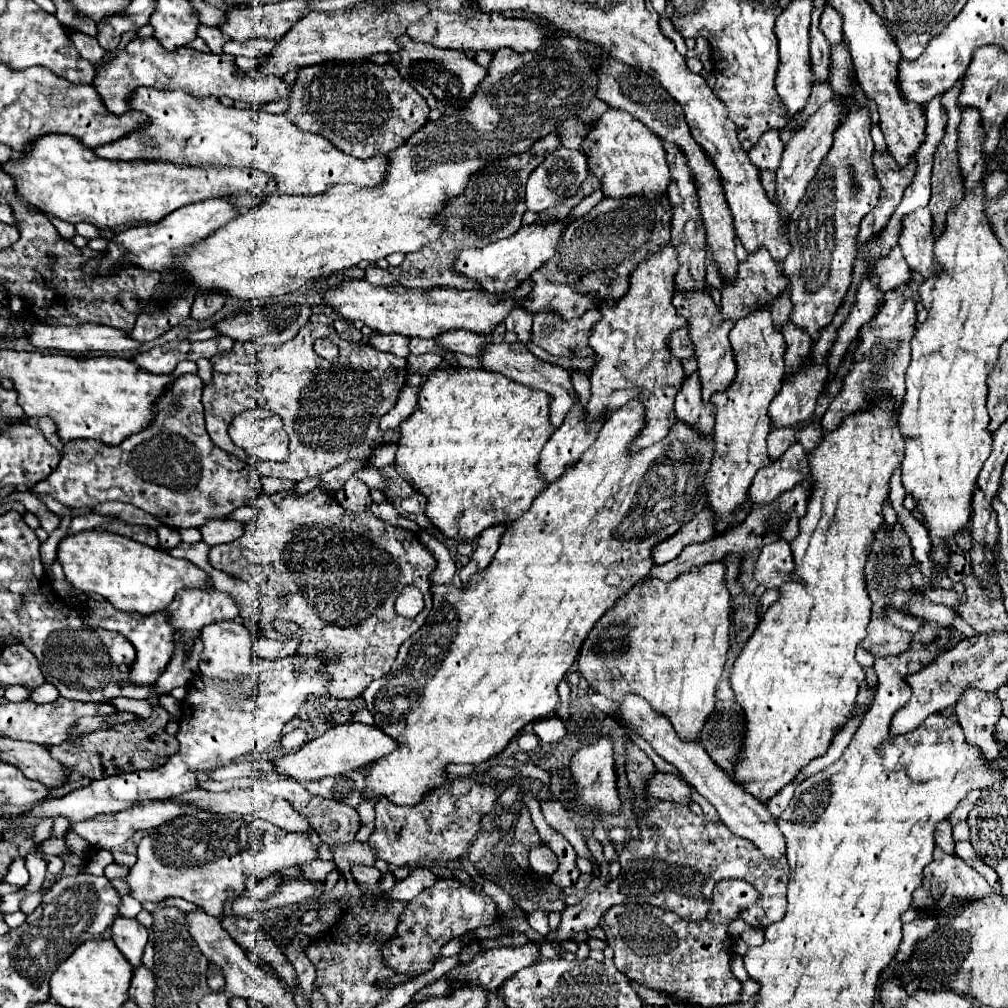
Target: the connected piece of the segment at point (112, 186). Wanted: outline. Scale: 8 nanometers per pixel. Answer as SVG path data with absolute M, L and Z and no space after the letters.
M44 135L32 143L32 151L24 153L18 161L8 161L2 169L16 181L18 195L26 197L46 215L54 215L62 221L72 225L86 221L98 229L116 229L132 227L140 223L156 223L158 219L166 217L168 213L192 205L204 199L226 197L226 199L240 199L244 203L244 211L252 211L260 207L260 185L254 179L252 169L240 167L180 167L178 163L164 163L164 161L108 161L98 155L86 145L80 145L78 139L68 135Z

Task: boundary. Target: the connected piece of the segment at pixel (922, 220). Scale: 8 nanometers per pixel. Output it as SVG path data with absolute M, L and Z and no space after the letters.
M920 209L920 213L910 213L902 221L902 233L900 233L900 249L904 253L904 259L908 261L910 269L920 273L924 279L934 277L942 271L940 263L934 259L934 221L930 213L924 213L926 209Z

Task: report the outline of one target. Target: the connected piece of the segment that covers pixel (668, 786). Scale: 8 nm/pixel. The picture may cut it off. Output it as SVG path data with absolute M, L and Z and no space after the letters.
M654 773L654 777L648 779L648 795L658 801L674 801L674 803L688 805L692 803L690 793L692 793L692 787L678 775Z

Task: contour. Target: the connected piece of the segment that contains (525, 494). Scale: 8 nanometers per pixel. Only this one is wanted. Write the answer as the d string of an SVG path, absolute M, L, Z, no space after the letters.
M444 367L444 369L434 369L434 373L428 375L428 379L424 381L420 395L418 395L418 409L416 413L400 423L400 431L402 437L398 441L398 449L396 449L396 471L398 475L402 475L416 493L426 497L426 517L430 519L430 523L444 535L444 537L452 537L452 539L460 539L460 541L474 541L486 527L496 525L496 523L510 523L514 519L518 519L524 511L528 511L528 507L532 505L532 501L538 497L538 493L546 487L544 479L540 479L538 473L538 455L540 455L540 447L544 447L544 443L550 439L550 435L554 433L550 421L548 421L548 405L550 405L550 397L544 391L536 391L530 387L524 387L520 383L510 381L508 377L494 373L494 371L486 371L486 369L452 369L452 367Z

